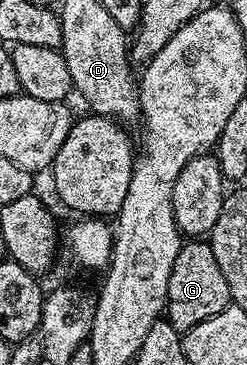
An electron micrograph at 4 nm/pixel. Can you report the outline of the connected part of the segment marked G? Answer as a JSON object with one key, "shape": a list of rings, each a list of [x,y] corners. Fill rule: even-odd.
{"shape":[[[185,242],[178,257],[174,257],[174,269],[170,269],[167,322],[172,324],[175,331],[183,333],[194,329],[194,325],[214,317],[214,313],[222,313],[222,309],[226,309],[231,303],[230,285],[226,285],[226,277],[222,277],[222,268],[214,257],[211,242]]]}

